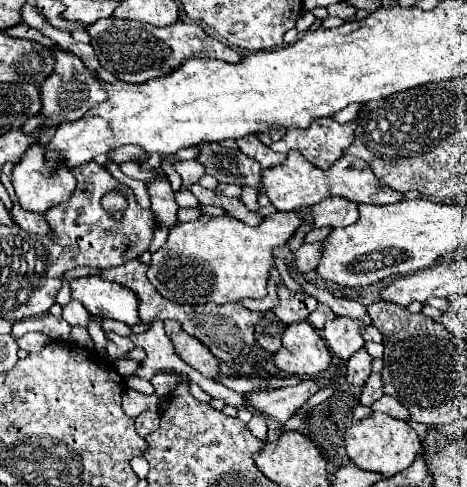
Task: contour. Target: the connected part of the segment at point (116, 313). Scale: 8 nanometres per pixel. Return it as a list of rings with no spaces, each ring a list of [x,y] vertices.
[[[88,275],[70,281],[72,299],[80,301],[92,315],[118,319],[128,327],[140,323],[138,299],[126,287],[104,281],[100,275]]]

